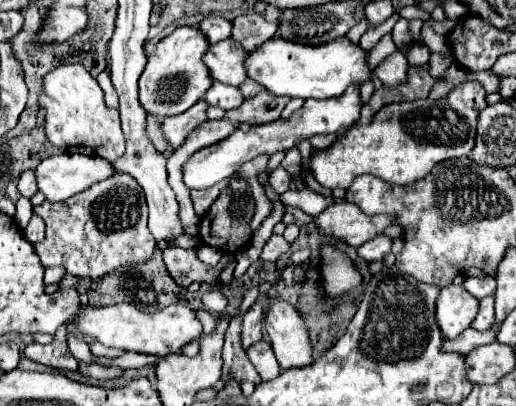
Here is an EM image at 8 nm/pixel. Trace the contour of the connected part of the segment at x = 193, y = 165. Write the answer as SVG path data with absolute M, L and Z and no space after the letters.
M347 88L347 92L339 98L331 98L331 100L305 100L305 104L295 110L291 114L291 118L287 120L275 120L271 124L261 124L251 128L249 132L241 132L235 130L231 132L231 136L227 136L227 140L201 148L199 152L195 152L185 164L183 164L183 182L187 188L191 190L199 190L199 188L211 188L213 184L229 178L231 174L237 172L237 168L247 162L253 160L259 154L275 154L279 150L291 150L295 148L301 140L307 140L309 136L315 134L327 134L327 132L337 132L343 126L351 126L353 122L359 120L359 112L361 112L361 100L359 100L359 88Z

